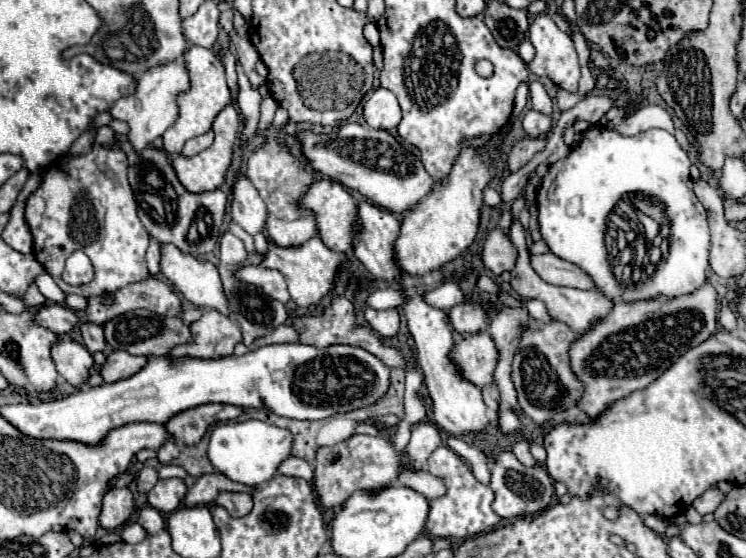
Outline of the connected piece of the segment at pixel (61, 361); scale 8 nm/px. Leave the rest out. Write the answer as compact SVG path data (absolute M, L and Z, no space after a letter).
M59 335L57 343L51 347L51 357L59 375L63 375L71 385L81 387L87 381L89 367L93 367L93 357L85 345Z

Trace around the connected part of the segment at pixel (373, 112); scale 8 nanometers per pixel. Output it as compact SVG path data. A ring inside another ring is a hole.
M385 87L375 89L363 107L363 117L373 129L395 129L401 121L401 107L397 97Z

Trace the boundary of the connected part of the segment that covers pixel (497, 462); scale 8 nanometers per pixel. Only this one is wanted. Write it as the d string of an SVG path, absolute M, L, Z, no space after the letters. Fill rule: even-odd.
M501 451L491 463L491 491L495 493L493 511L501 517L517 517L517 515L535 515L547 509L553 501L553 485L543 467L525 467L511 451Z

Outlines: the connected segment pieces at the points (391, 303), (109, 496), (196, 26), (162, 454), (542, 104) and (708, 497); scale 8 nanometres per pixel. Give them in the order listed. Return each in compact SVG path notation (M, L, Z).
M387 287L387 289L375 289L369 295L369 307L375 309L391 309L391 307L401 307L401 299L405 299L405 295L401 295L401 287Z
M111 487L103 495L103 509L99 515L99 527L105 531L119 529L133 513L133 493L127 487Z
M213 1L203 3L195 15L181 21L181 29L183 29L185 39L191 45L211 49L213 43L217 41L217 33L219 33L217 17L219 17L217 5Z
M175 441L165 443L165 447L161 447L161 451L157 451L157 459L161 463L169 463L171 459L175 459L179 455L179 445Z
M535 79L535 81L529 83L529 91L531 91L531 105L541 113L549 113L553 103L551 103L551 97L545 91L545 87Z
M711 487L711 489L707 489L703 495L699 495L691 505L695 507L697 513L701 513L701 515L711 515L711 513L719 507L721 501L723 501L723 493L721 493L717 487Z

